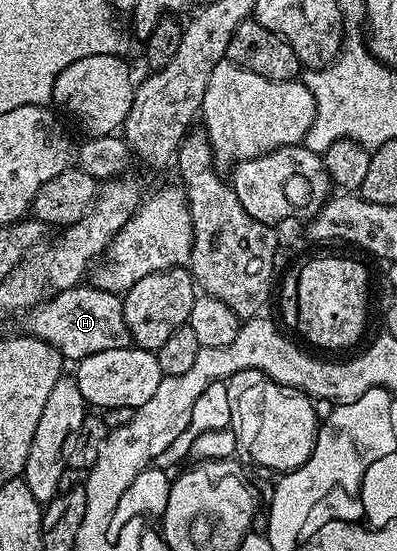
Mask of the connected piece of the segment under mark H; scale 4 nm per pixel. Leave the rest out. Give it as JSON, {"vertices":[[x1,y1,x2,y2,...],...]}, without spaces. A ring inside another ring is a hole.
{"vertices":[[81,283,75,289,67,289,54,295,54,299,43,301,41,305,36,306,28,319,27,332,53,345,72,363,77,363,98,351,127,348,132,345,121,298,110,291,97,289,91,283]]}

